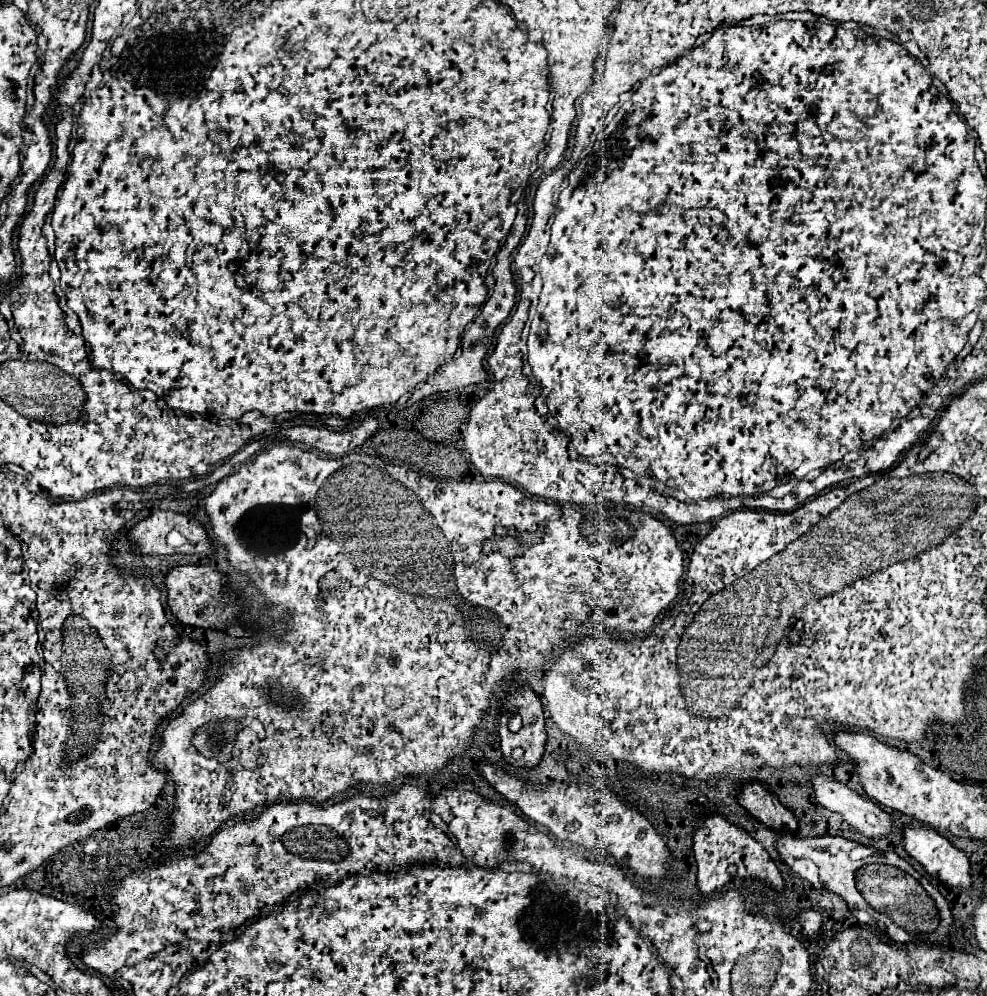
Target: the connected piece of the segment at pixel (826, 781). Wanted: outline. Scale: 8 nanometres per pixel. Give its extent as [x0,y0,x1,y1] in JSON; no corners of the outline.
[812,776,894,838]

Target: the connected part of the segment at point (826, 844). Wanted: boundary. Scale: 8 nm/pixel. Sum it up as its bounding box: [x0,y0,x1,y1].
[778,834,882,928]

